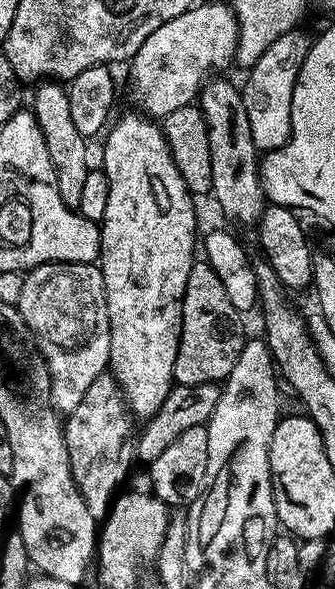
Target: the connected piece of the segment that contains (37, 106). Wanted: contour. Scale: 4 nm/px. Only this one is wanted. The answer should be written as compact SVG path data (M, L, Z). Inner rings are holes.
M44 81L36 85L34 90L35 95L31 98L29 109L35 115L37 124L45 136L45 148L49 148L49 160L53 160L53 172L57 176L57 192L61 192L61 200L65 200L67 206L78 207L81 191L85 185L85 176L89 169L89 163L87 163L88 139L84 138L81 132L77 132L69 109L69 96L58 81Z

